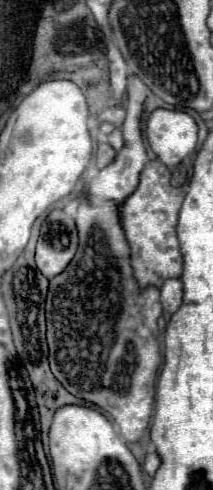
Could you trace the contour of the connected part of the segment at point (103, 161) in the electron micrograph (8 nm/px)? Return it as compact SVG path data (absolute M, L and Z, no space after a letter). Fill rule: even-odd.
M99 143L99 147L97 147L97 167L101 169L101 167L109 165L113 159L115 159L115 151L111 149L111 145Z

